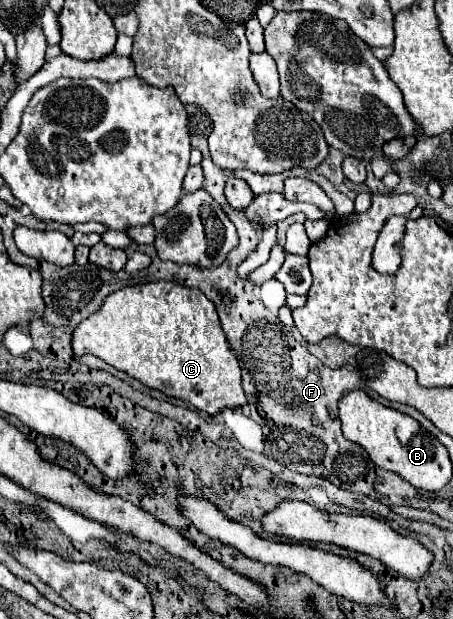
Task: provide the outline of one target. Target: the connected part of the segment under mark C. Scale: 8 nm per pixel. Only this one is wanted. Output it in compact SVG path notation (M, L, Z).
M158 281L136 287L128 285L108 295L104 305L76 327L72 335L72 351L74 355L92 353L140 383L158 389L168 397L192 403L208 415L216 415L226 407L238 409L248 403L242 389L242 369L236 361L236 353L232 353L232 347L228 345L228 337L222 331L214 303L198 289L182 287L178 283Z

